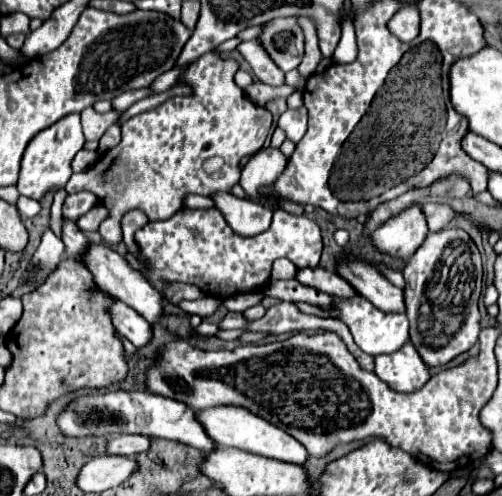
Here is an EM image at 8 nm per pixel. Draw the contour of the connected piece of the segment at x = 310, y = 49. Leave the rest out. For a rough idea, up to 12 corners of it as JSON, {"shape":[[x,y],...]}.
{"shape":[[312,21],[298,25],[304,31],[304,57],[300,75],[312,75],[322,53]]}

